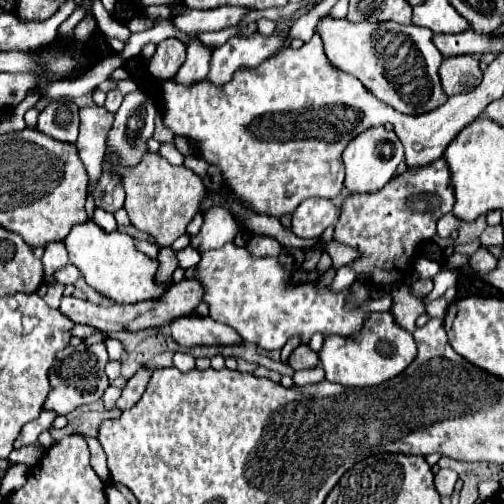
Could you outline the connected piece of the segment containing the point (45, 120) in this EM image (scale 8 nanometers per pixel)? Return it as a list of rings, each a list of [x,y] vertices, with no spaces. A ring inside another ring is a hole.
[[[53,100],[41,114],[37,122],[37,130],[43,134],[75,144],[79,130],[79,108],[73,102],[57,102]]]

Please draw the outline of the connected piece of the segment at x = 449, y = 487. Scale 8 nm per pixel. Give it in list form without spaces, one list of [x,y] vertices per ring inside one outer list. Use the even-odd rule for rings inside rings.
[[[440,469],[434,478],[435,490],[441,496],[451,496],[458,479],[459,476],[455,471],[451,469]]]

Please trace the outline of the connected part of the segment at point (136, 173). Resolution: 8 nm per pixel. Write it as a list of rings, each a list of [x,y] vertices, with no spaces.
[[[147,152],[141,164],[133,170],[125,170],[123,176],[123,186],[127,192],[125,210],[133,226],[151,234],[159,246],[171,246],[179,236],[183,236],[187,224],[207,198],[207,188],[195,172],[183,166],[171,166],[165,158],[153,152]]]

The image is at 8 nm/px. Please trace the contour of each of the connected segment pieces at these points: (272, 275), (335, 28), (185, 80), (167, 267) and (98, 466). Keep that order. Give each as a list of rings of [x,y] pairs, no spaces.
[[[227,242],[223,248],[201,252],[201,262],[195,270],[195,280],[203,286],[203,302],[209,304],[209,316],[237,330],[237,334],[267,352],[281,350],[293,336],[301,338],[301,344],[309,344],[315,332],[327,336],[353,336],[363,328],[363,322],[373,312],[385,312],[391,306],[391,298],[367,300],[357,308],[347,308],[347,296],[351,288],[333,292],[323,284],[293,284],[291,274],[279,264],[277,256],[253,256],[247,248]]]
[[[329,14],[321,18],[319,22],[319,32],[321,32],[321,40],[325,44],[325,54],[331,60],[333,66],[337,66],[339,70],[355,76],[361,80],[361,84],[381,102],[385,102],[387,106],[395,108],[397,112],[403,114],[425,114],[429,110],[435,110],[437,106],[447,102],[445,92],[441,90],[441,82],[439,82],[439,66],[441,66],[441,52],[437,52],[437,48],[431,42],[433,32],[425,30],[425,28],[417,28],[417,26],[403,26],[397,22],[375,22],[375,20],[363,20],[361,24],[353,24],[347,18],[341,20],[333,20]]]
[[[199,40],[191,42],[187,46],[187,60],[179,68],[175,82],[181,82],[185,86],[189,86],[193,82],[201,82],[205,78],[205,74],[209,72],[209,60],[211,60],[211,50],[201,46]]]
[[[159,248],[157,260],[159,260],[159,266],[161,266],[159,272],[157,272],[157,278],[159,278],[161,282],[167,282],[167,284],[169,284],[169,282],[171,282],[171,274],[173,274],[175,268],[179,266],[173,248]]]
[[[85,436],[85,440],[87,440],[87,444],[89,444],[90,464],[92,468],[103,482],[107,482],[111,474],[109,474],[107,458],[105,458],[105,452],[103,452],[101,444],[99,444],[95,438],[87,438],[87,436]]]

